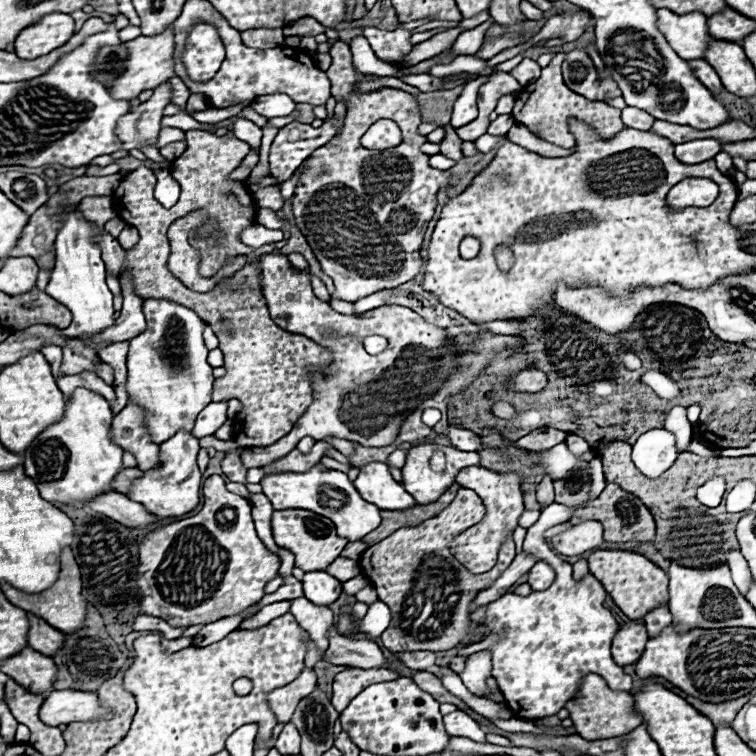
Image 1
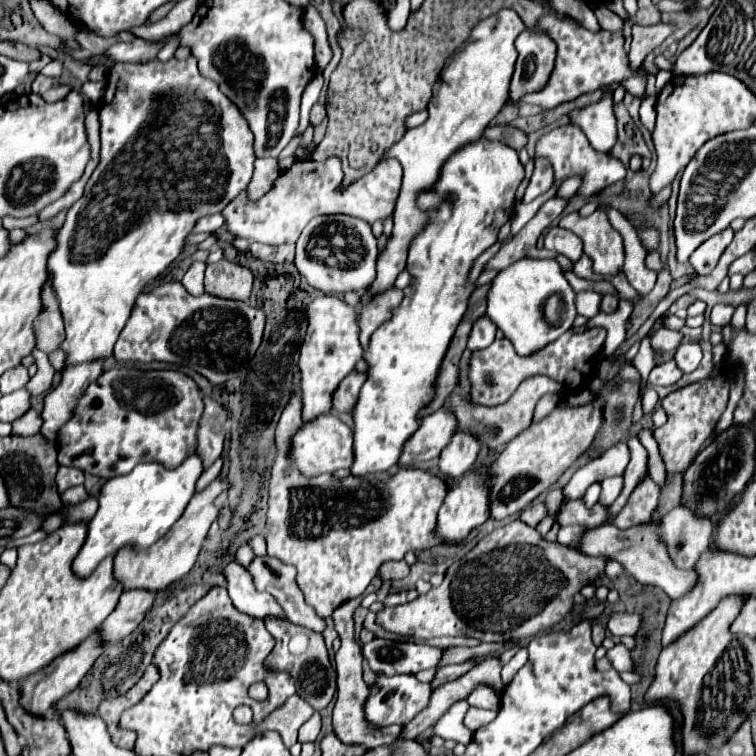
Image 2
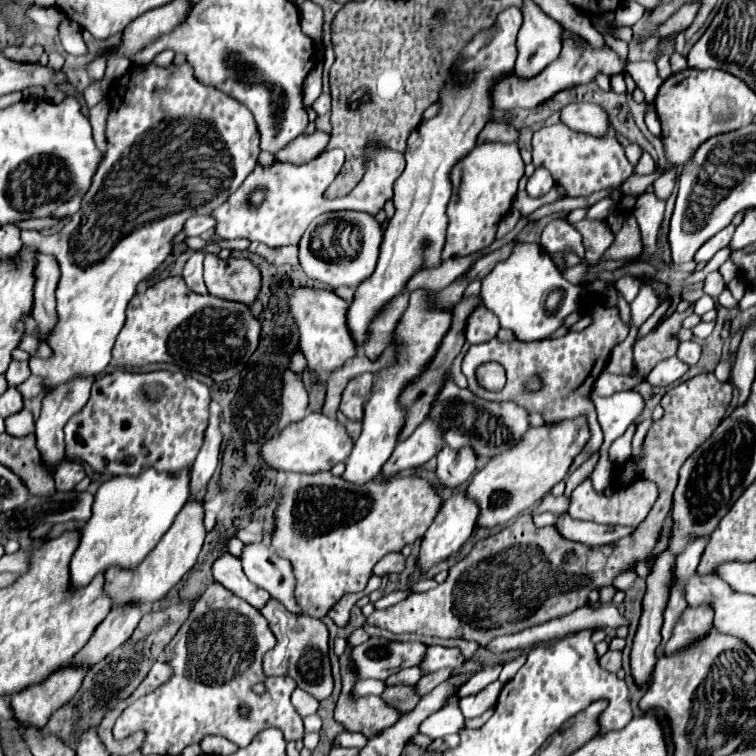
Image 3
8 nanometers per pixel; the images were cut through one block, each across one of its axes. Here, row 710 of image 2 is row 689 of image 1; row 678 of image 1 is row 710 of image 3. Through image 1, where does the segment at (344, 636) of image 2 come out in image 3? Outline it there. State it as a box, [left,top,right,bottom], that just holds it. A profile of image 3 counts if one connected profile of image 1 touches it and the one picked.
[334,644,398,738]

